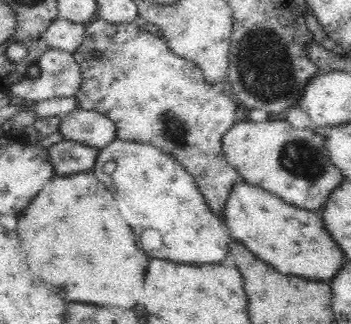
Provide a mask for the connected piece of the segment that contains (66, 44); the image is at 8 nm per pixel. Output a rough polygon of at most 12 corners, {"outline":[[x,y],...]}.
{"outline":[[58,17],[45,32],[49,49],[73,52],[85,24]]}

